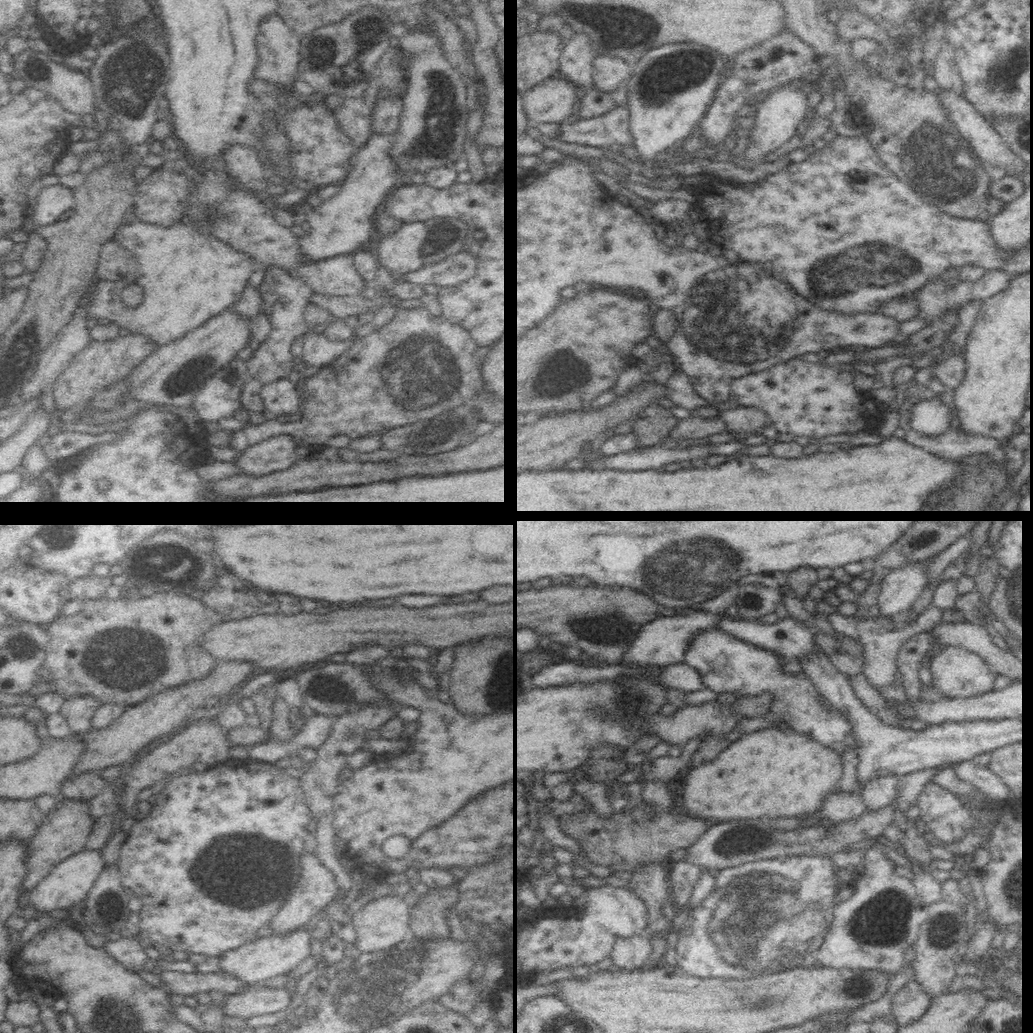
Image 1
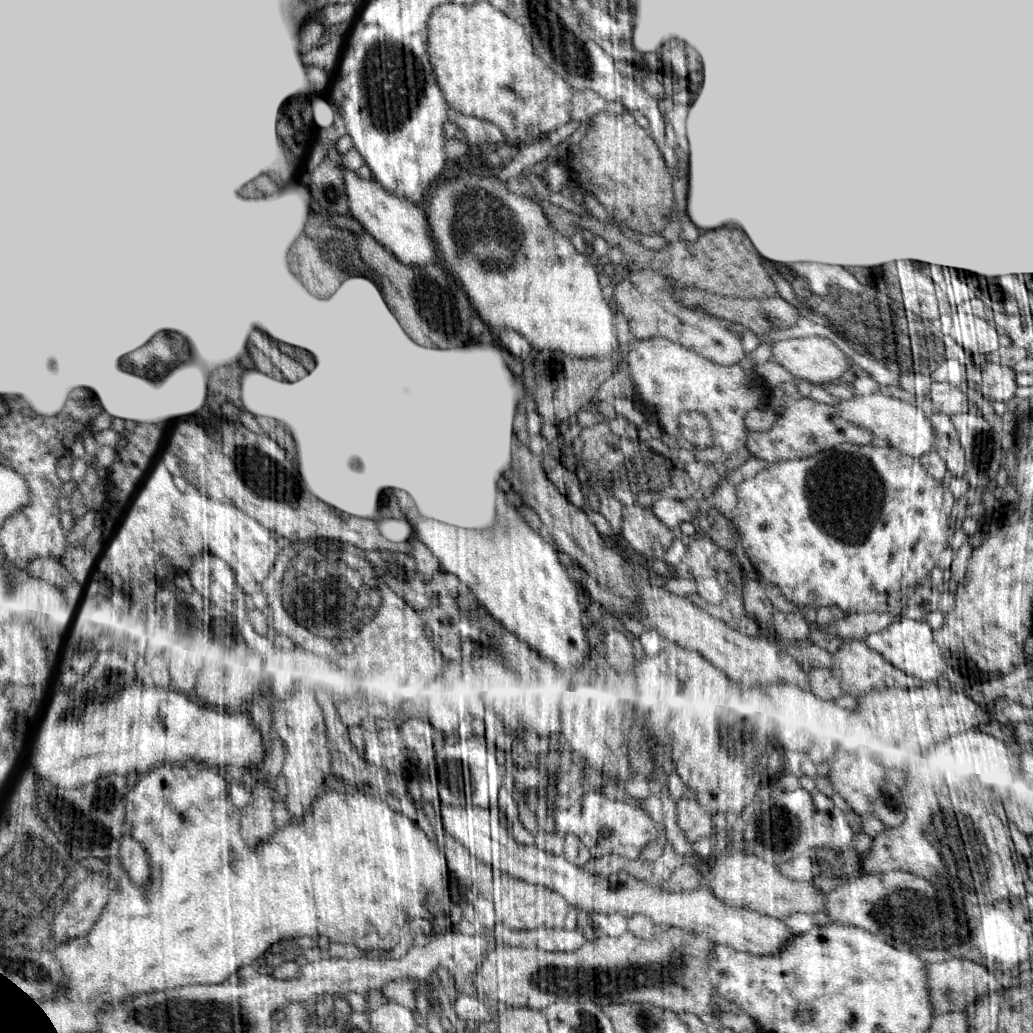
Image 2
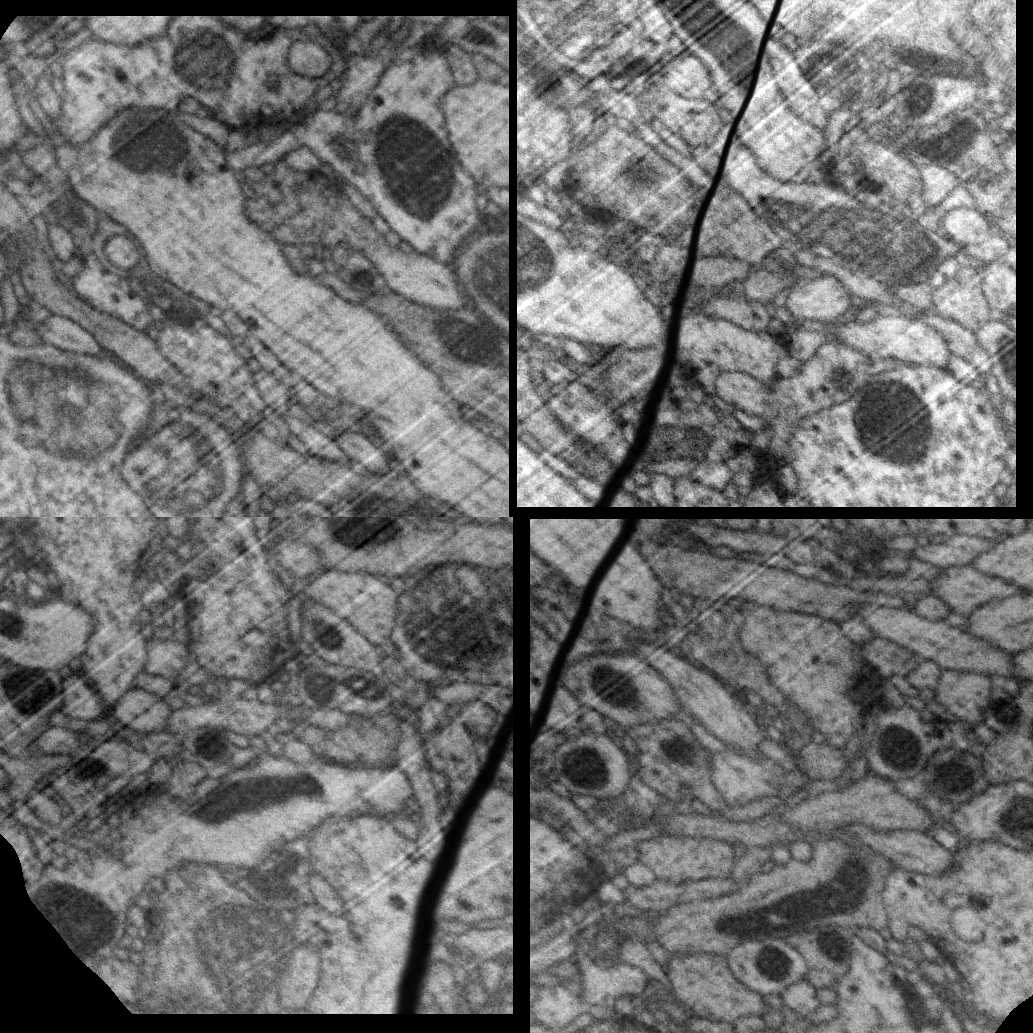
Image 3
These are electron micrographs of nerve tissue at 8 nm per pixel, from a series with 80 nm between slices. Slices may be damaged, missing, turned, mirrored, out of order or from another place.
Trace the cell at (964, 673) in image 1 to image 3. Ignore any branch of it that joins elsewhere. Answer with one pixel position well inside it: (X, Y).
(308, 57)

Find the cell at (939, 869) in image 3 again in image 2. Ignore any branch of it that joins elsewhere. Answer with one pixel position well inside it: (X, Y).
(484, 834)

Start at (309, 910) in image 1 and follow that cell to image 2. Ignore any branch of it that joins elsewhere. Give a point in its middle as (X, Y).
(807, 426)

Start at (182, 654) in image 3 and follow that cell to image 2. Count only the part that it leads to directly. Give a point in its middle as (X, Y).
(80, 561)

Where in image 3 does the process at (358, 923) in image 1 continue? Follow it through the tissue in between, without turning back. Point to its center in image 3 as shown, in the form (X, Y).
(822, 298)

